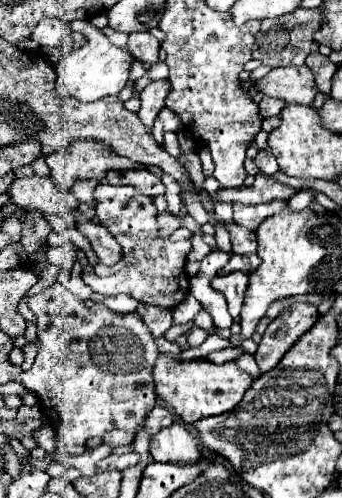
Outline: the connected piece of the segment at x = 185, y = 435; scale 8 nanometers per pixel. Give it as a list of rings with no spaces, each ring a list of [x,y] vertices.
[[[176,419],[170,427],[162,429],[158,435],[150,439],[150,455],[154,461],[170,461],[170,463],[190,463],[194,457],[200,457],[200,445],[194,431],[180,419]]]

